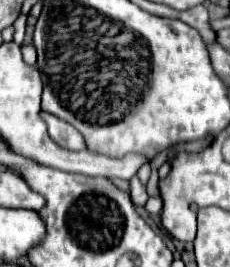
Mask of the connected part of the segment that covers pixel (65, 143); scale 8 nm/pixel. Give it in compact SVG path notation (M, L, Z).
M42 111L42 119L46 121L48 133L50 133L50 137L52 137L54 143L58 143L60 147L72 149L72 151L82 151L82 149L86 149L84 137L82 137L80 131L76 131L70 123L64 123L62 119L56 119L54 115L48 115L48 113L44 113L44 111Z

